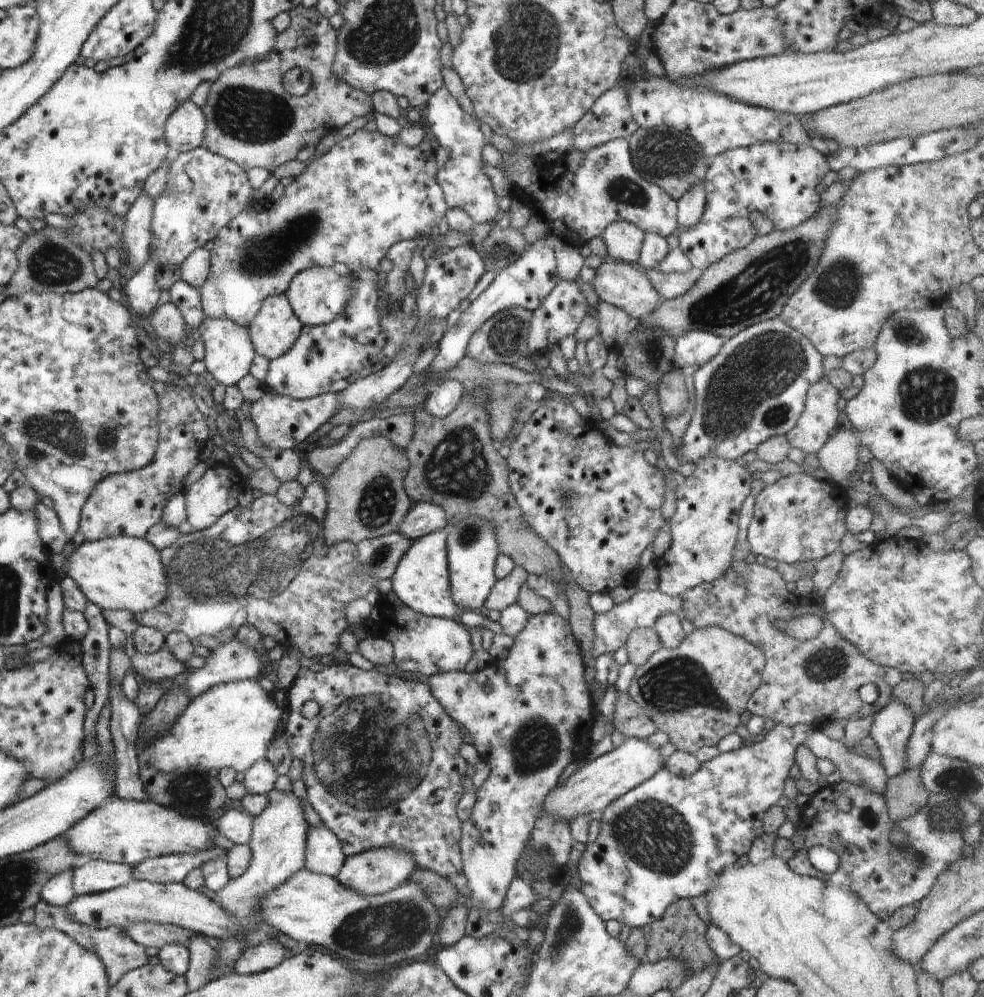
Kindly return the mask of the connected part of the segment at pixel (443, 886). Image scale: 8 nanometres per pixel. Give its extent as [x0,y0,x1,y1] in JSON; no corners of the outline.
[407,868,458,908]

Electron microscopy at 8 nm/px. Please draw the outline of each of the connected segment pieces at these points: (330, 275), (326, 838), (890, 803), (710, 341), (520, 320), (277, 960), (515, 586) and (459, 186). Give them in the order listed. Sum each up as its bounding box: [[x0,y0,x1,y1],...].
[[285,266,354,325],[305,823,346,878],[884,768,930,822],[674,332,724,368],[466,306,533,364],[232,940,284,975],[485,565,527,612],[422,84,499,224]]

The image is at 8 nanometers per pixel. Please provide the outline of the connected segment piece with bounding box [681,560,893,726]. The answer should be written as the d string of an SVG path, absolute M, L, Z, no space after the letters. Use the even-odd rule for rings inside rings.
M744 560L733 562L730 568L715 581L686 590L682 595L682 600L684 602L682 602L681 610L694 629L702 630L708 626L717 626L734 635L742 636L764 652L766 664L763 668L760 686L747 702L747 709L752 715L770 718L775 724L784 724L784 726L817 725L820 721L837 719L845 723L852 718L874 716L888 704L889 700L892 700L893 688L885 680L887 668L868 660L856 646L848 640L844 640L838 634L838 630L832 626L832 622L826 618L822 604L788 592L780 572L765 566L762 560L756 563L748 563ZM804 614L814 614L822 619L823 627L816 638L796 640L791 636L784 636L784 632L778 630L778 626L776 626L778 620L792 620L792 618L798 618ZM868 682L873 682L880 690L878 699L873 705L864 703L858 696L860 686L868 684Z

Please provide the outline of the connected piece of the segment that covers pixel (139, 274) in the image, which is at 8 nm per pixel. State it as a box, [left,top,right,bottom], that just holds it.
[122,254,160,316]

